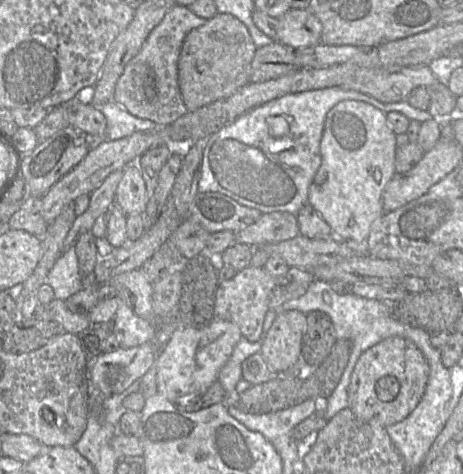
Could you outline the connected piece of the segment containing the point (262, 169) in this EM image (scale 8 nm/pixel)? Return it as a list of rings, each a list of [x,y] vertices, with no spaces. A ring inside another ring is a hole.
[[[341,86],[285,94],[249,110],[207,138],[202,156],[198,192],[224,194],[241,205],[258,209],[262,214],[282,211],[297,215],[308,203],[309,187],[321,165],[320,142],[326,115],[343,100],[362,101],[386,114],[391,111],[399,112],[410,120],[421,123],[432,118],[428,110],[416,109],[407,101],[382,103],[366,94],[345,90]]]

